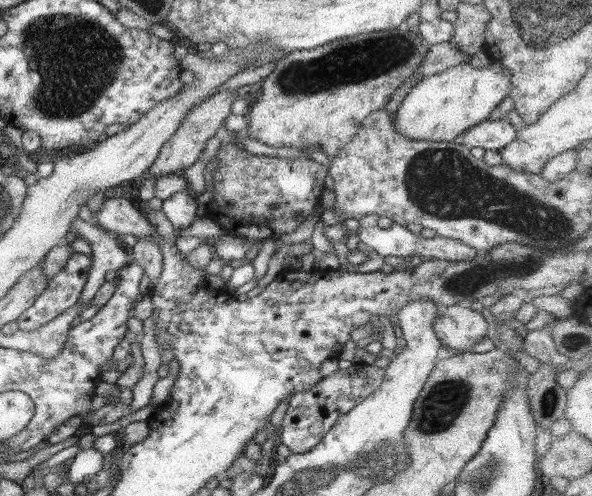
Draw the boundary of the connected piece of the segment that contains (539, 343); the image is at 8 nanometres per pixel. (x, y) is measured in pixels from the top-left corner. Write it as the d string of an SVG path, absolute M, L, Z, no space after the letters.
M555 319L544 328L529 331L528 334L524 336L525 346L523 346L523 351L527 352L531 357L536 358L540 363L547 363L564 368L571 360L557 352L550 331L551 326L553 326L557 320L561 319Z

